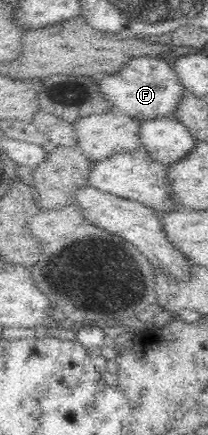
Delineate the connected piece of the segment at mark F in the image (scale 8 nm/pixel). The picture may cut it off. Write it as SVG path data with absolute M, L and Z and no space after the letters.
M152 56L131 58L119 71L103 75L97 83L100 92L111 106L119 108L121 113L127 116L140 120L171 118L171 114L186 93L170 63Z

